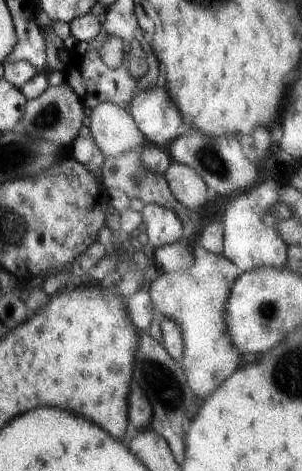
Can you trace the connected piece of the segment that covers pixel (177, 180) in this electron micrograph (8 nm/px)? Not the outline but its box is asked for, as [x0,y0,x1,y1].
[164,161,212,209]

